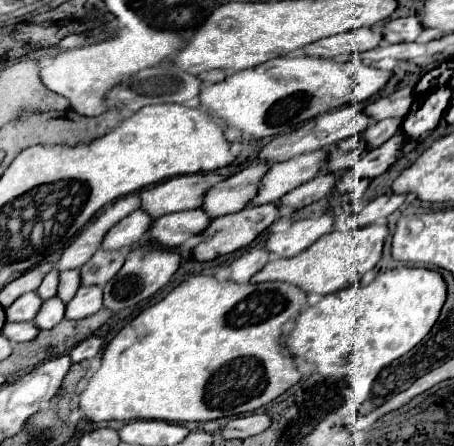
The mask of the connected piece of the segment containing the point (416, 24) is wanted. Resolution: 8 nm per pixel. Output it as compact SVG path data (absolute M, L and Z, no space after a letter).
M399 17L381 25L381 31L385 41L403 43L403 41L415 41L425 31L425 27L417 17Z

